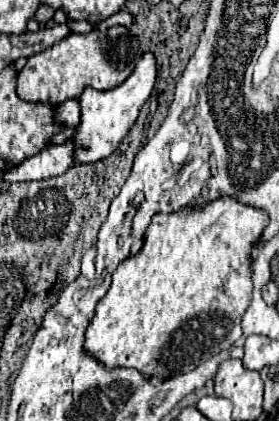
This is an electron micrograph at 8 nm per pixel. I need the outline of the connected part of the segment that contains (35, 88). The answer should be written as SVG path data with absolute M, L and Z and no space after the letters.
M126 27L72 33L50 49L28 57L24 69L18 73L16 93L28 103L60 105L66 99L78 99L84 87L108 91L116 85L122 85L130 77L132 69L136 67L136 61L140 59L138 53L138 39Z

